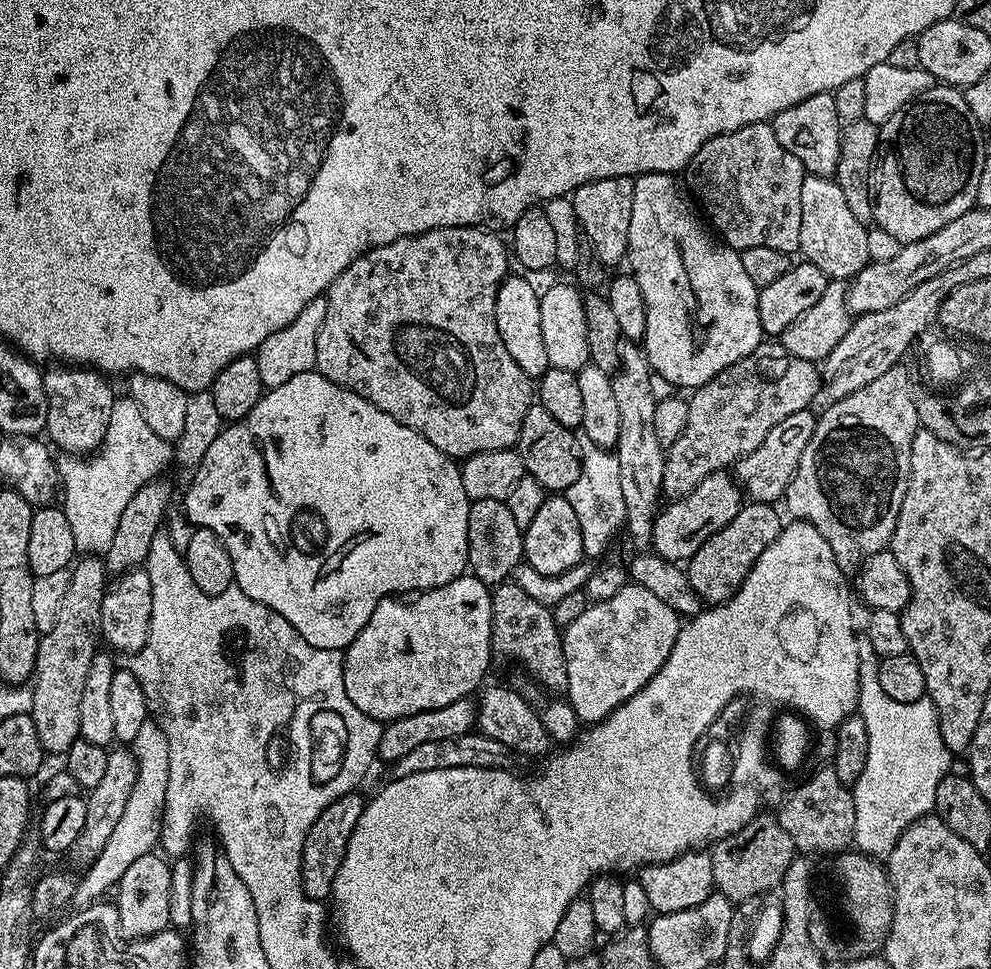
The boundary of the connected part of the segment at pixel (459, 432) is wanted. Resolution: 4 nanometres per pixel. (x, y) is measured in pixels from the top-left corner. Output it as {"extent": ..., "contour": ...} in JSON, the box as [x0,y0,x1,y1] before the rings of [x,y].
{"extent":[315,226,534,458],"contour":[[[483,226],[470,228],[435,228],[429,232],[419,232],[417,236],[403,236],[389,244],[377,248],[369,248],[359,256],[342,274],[336,276],[326,293],[326,322],[322,322],[322,330],[318,330],[318,354],[315,371],[322,373],[330,382],[343,388],[349,388],[362,398],[366,398],[378,410],[390,414],[402,426],[414,430],[426,437],[439,452],[445,452],[453,458],[467,458],[479,452],[512,448],[520,439],[522,418],[526,418],[526,410],[534,403],[533,381],[524,373],[522,366],[510,358],[510,350],[506,350],[506,342],[502,342],[502,334],[496,321],[496,299],[501,284],[508,279],[510,269],[510,248],[495,231]]]}

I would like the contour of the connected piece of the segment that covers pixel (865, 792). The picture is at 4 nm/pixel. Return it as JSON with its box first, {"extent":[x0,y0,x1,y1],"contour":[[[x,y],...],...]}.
{"extent":[851,634,954,858],"contour":[[[867,634],[856,637],[860,702],[858,714],[866,722],[870,746],[866,766],[851,789],[854,802],[854,844],[865,857],[884,858],[905,827],[931,813],[936,806],[938,782],[949,775],[948,763],[954,760],[940,729],[940,713],[925,698],[913,704],[885,700],[876,681],[878,657]]]}

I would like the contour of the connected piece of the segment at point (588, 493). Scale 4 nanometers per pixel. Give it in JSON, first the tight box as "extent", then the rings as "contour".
{"extent":[566,435,626,557],"contour":[[[585,435],[579,437],[580,473],[578,482],[570,486],[566,493],[574,514],[578,514],[578,526],[582,530],[582,544],[585,557],[600,556],[608,548],[612,535],[621,531],[626,520],[626,509],[622,498],[622,478],[620,458],[615,451],[600,448]]]}

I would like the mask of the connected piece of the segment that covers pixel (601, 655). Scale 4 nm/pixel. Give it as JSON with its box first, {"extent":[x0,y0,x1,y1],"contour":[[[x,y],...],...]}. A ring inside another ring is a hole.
{"extent":[562,582,682,722],"contour":[[[635,582],[625,584],[622,590],[618,590],[618,594],[614,594],[605,600],[597,600],[589,603],[584,609],[584,612],[578,614],[570,624],[563,629],[562,639],[564,641],[564,657],[566,658],[566,678],[568,679],[568,687],[566,689],[566,700],[571,704],[573,710],[577,714],[580,722],[595,722],[597,720],[604,720],[609,712],[621,704],[623,700],[629,700],[638,690],[642,690],[642,686],[646,686],[646,682],[650,682],[650,678],[654,678],[654,674],[666,662],[666,658],[670,654],[670,650],[674,646],[674,642],[678,638],[680,629],[682,627],[682,620],[677,612],[667,605],[662,598],[656,598],[654,594],[644,589],[643,586]]]}

